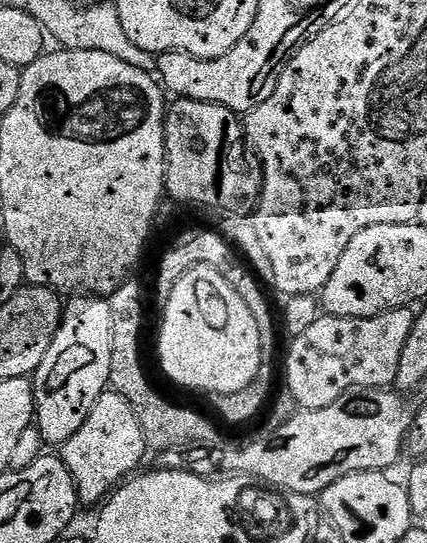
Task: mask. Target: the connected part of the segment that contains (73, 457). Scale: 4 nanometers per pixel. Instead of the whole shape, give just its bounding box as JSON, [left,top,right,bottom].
[59,391,145,507]

